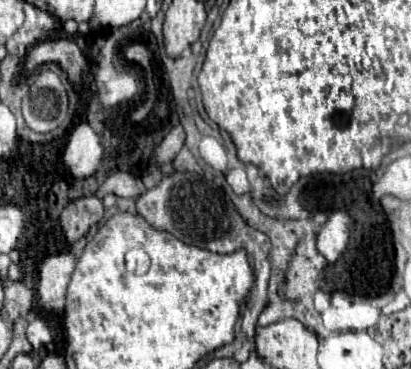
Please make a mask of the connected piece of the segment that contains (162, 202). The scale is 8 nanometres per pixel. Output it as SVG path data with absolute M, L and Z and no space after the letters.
M174 172L162 182L144 192L136 200L138 214L146 218L156 230L164 230L174 234L178 240L186 244L194 244L198 248L206 248L210 252L226 254L226 252L236 252L236 250L246 250L248 252L248 262L254 272L254 286L250 290L250 298L246 304L246 310L242 314L242 332L248 336L250 342L254 342L254 330L256 330L256 320L258 314L266 306L266 292L268 292L268 280L270 280L270 264L268 264L268 250L270 250L270 240L266 234L260 230L250 228L240 214L236 212L234 204L226 198L226 192L218 188L214 182L206 180L204 176L198 176L194 172Z

